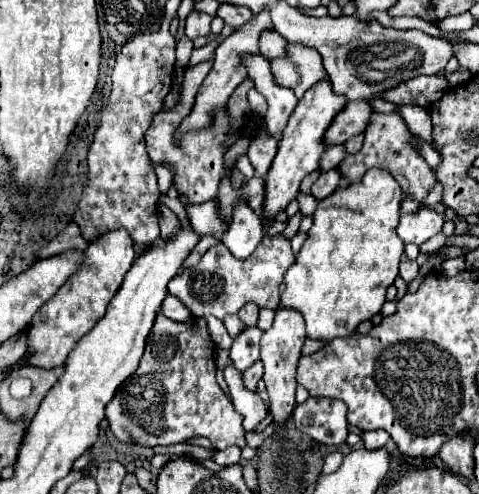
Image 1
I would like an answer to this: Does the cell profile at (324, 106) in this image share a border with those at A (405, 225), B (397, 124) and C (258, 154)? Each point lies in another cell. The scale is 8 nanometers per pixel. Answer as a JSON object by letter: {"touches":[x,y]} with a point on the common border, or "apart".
{"A":"apart","B":"apart","C":{"touches":[272,159]}}

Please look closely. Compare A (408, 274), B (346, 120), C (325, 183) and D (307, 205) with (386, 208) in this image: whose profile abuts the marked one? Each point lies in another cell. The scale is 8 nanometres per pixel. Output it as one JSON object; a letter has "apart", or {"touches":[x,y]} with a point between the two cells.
{"A":{"touches":[398,269]},"B":"apart","C":{"touches":[328,195]},"D":{"touches":[315,208]}}

